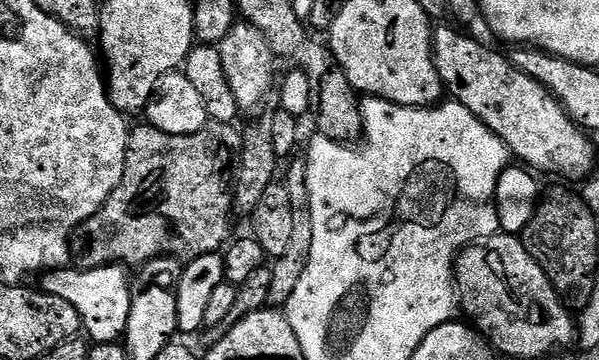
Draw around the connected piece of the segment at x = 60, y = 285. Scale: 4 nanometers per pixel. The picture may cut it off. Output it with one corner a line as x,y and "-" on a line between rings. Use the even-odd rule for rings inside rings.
120,263
88,268
63,267
44,273
41,288
49,295
61,296
77,308
88,339
101,343
119,342
127,332
129,312
132,310
131,276
-
87,330
87,331
86,331

